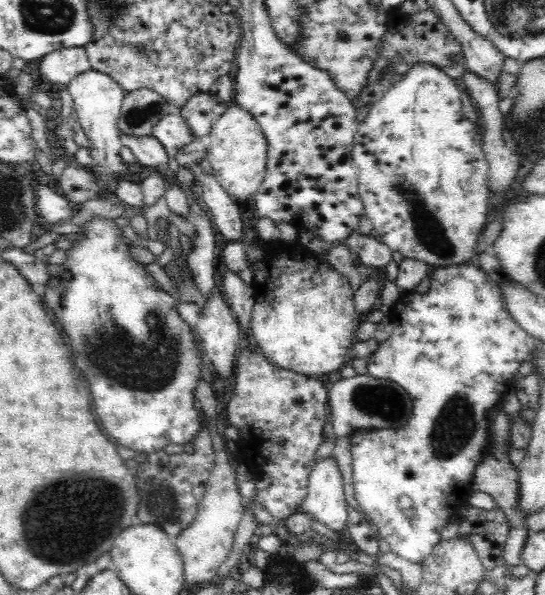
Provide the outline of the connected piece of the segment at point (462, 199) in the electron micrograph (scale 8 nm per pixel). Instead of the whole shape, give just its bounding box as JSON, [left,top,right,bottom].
[352,64,493,268]

